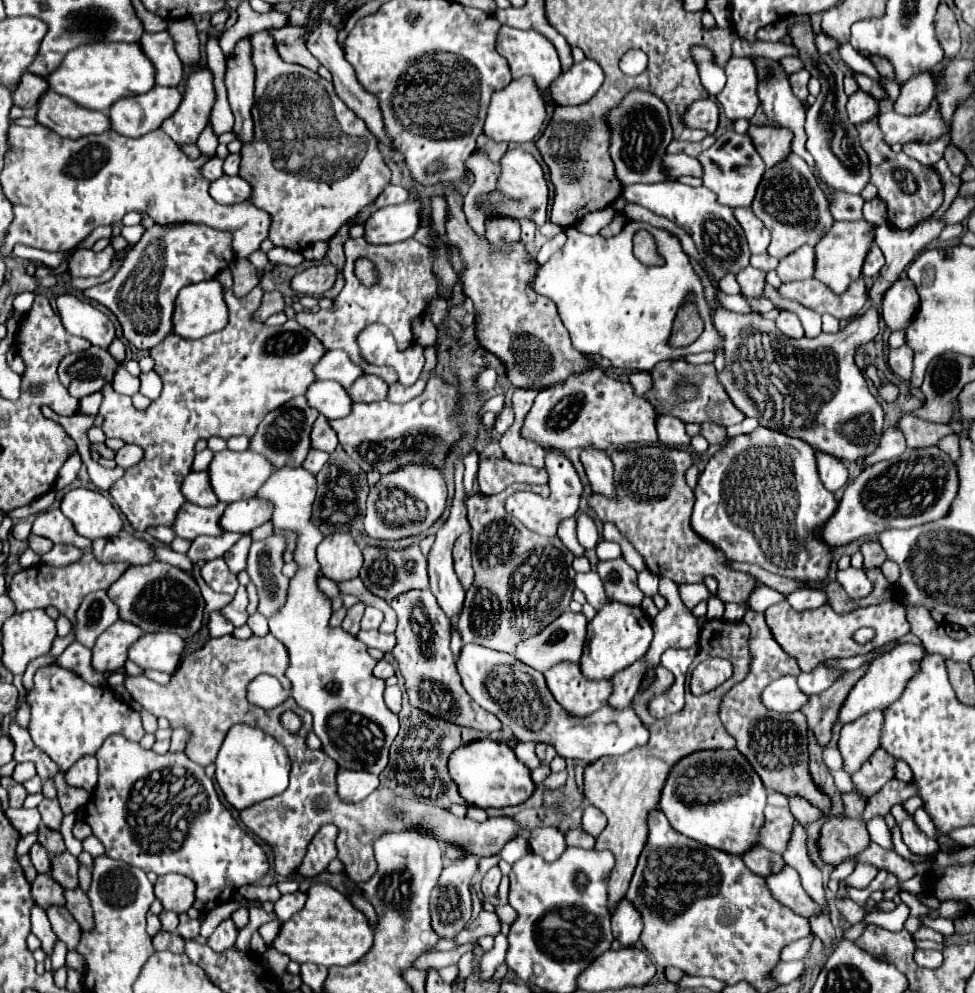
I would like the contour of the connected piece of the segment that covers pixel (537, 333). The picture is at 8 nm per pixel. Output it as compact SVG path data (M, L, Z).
M446 186L444 192L446 192L448 208L450 208L450 216L446 222L446 238L448 238L448 242L462 248L460 252L464 252L464 262L468 264L468 270L464 270L464 288L466 288L466 296L474 302L476 342L480 348L488 350L504 364L508 384L512 388L526 388L526 390L540 392L544 388L554 386L556 382L564 382L572 374L596 368L594 360L588 354L582 354L576 348L572 348L568 330L564 328L552 300L532 292L530 282L540 264L528 254L524 244L514 242L514 244L508 244L506 250L496 250L486 238L478 236L466 222L466 216L462 210L462 196L458 194L458 190L454 186Z

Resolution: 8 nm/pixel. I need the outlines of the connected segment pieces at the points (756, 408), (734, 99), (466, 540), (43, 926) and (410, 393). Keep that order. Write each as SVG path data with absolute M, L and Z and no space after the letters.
M924 220L920 222L916 228L910 230L898 230L892 228L892 224L880 224L876 228L876 244L880 246L886 264L882 266L878 278L874 280L872 288L868 290L870 302L872 306L856 316L854 320L850 320L850 324L844 330L838 330L836 334L826 334L820 332L816 338L788 338L784 336L774 320L766 320L760 312L750 312L750 314L740 314L740 312L732 312L726 308L718 308L714 312L714 324L716 328L722 332L722 336L726 338L726 348L724 348L724 356L726 356L726 368L724 372L718 374L720 382L724 384L728 396L732 398L732 402L736 404L736 408L740 408L746 416L754 416L760 418L760 424L772 430L780 430L788 436L800 438L804 442L808 442L814 450L820 452L828 452L840 460L864 460L866 456L870 456L876 446L880 444L882 438L882 422L884 422L884 412L880 408L880 404L876 402L876 398L870 394L866 378L862 374L862 370L854 364L854 352L860 344L870 342L876 334L878 334L878 320L880 320L880 304L882 304L882 296L884 292L900 278L902 270L914 260L914 256L924 250L924 246L928 246L932 240L936 240L942 232L944 224L938 220Z
M730 58L726 64L728 82L718 94L718 102L730 120L750 120L760 106L756 100L756 68L750 58Z
M462 534L454 544L454 570L464 588L470 588L474 582L474 570L470 560L470 534Z
M35 904L31 909L31 932L40 939L41 949L46 952L45 970L52 971L51 955L57 941L45 911Z
M420 378L420 380L418 380L416 384L412 384L412 386L394 384L394 386L390 386L390 394L388 394L388 400L390 400L390 402L398 402L398 404L404 404L404 402L408 402L408 400L416 398L418 394L422 394L424 386L426 386L426 380L424 380L424 378Z

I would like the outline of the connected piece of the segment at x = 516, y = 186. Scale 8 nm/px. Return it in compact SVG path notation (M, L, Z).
M510 148L502 156L502 174L498 178L496 190L488 196L486 212L492 212L492 208L500 208L500 212L508 212L508 216L516 216L518 220L530 216L538 226L542 226L546 222L546 206L548 206L548 182L544 178L542 166L530 152L522 148Z

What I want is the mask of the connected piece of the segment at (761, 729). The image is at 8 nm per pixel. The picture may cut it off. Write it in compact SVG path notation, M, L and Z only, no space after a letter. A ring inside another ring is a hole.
M748 612L744 622L750 626L750 648L752 648L752 672L736 684L720 704L720 718L728 732L736 738L736 748L748 756L750 764L760 774L766 788L782 792L784 796L802 796L812 806L820 808L824 814L830 812L832 802L830 796L812 780L808 770L808 724L804 714L776 714L768 712L760 704L760 692L774 678L782 678L786 674L798 676L800 668L792 656L788 656L768 632L764 624L764 614Z

